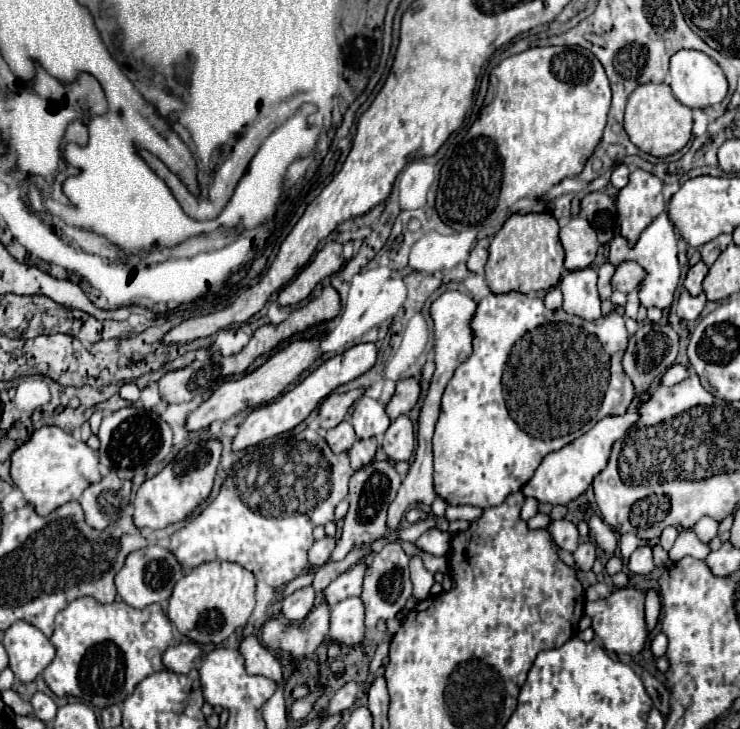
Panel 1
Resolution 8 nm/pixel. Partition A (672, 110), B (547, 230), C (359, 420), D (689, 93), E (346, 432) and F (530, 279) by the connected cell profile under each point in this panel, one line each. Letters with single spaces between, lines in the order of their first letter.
A
B F
C
D
E

